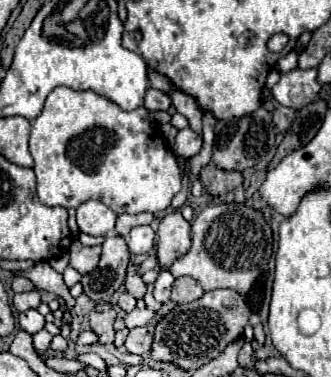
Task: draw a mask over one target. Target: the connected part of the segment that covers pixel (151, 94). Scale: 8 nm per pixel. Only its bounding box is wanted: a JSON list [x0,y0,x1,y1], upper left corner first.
[144,89,170,111]

